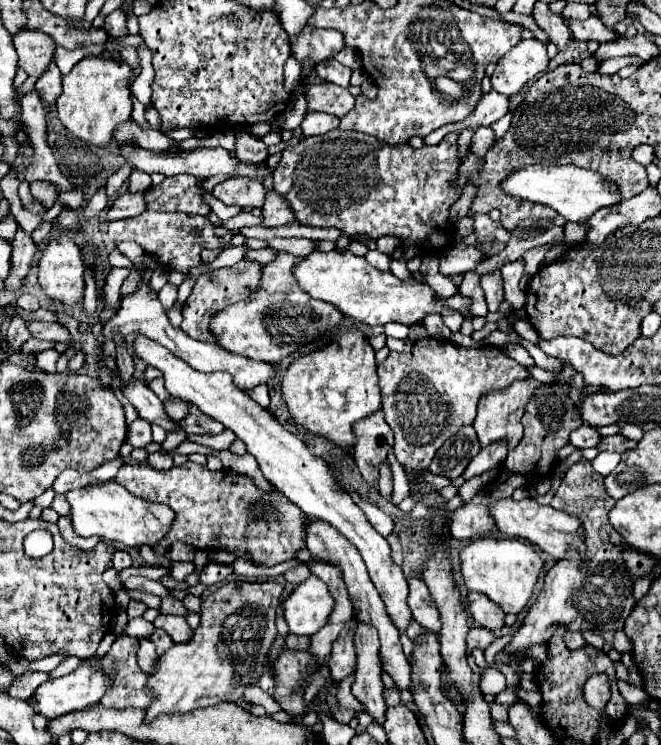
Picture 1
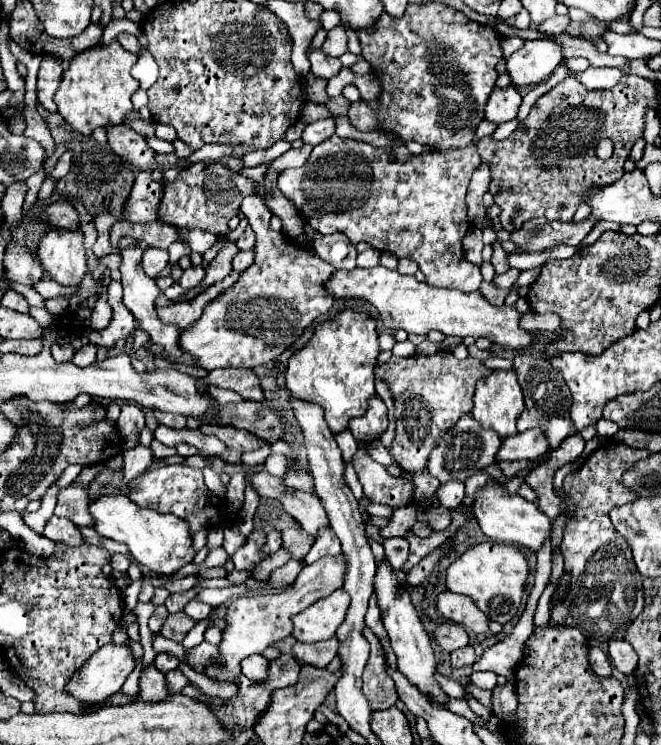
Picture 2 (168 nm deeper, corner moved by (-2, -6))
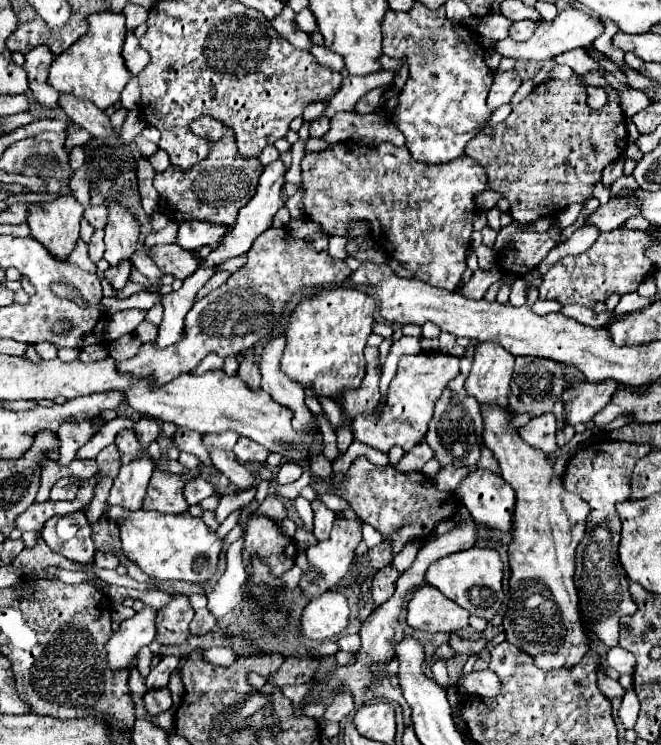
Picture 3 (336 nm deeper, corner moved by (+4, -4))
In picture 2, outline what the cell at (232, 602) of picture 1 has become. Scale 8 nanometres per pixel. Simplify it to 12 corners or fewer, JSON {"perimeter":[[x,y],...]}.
{"perimeter":[[346,559],[306,565],[280,593],[252,593],[226,609],[224,667],[240,661],[292,633],[292,615],[342,587]]}

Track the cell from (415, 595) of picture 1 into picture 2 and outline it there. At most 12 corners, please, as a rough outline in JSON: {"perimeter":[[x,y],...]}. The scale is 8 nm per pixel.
{"perimeter":[[454,623],[434,631],[444,651],[456,651],[468,645],[468,633]]}

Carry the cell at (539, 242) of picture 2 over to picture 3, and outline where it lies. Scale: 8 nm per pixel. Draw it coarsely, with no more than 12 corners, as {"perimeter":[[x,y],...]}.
{"perimeter":[[608,201],[588,215],[586,225],[600,231],[620,227],[628,217],[624,207]]}

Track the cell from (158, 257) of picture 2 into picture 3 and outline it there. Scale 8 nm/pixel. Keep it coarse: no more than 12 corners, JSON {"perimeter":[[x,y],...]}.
{"perimeter":[[178,245],[152,247],[148,255],[160,271],[180,279],[198,261]]}

